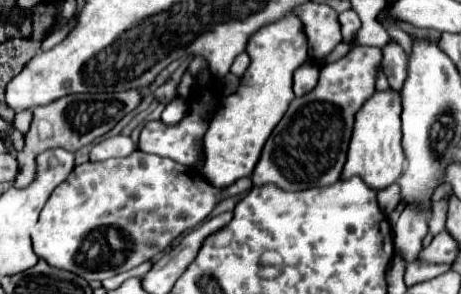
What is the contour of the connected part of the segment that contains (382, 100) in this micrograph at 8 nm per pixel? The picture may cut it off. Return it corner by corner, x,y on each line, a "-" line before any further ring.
388,88
384,92
374,92
372,98
364,102
354,120
354,132
348,148
348,160
342,172
342,178
360,176
370,188
382,190
394,184
404,172
404,152
402,152
402,98
400,92

